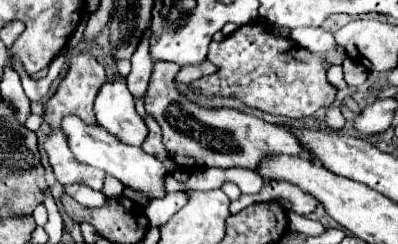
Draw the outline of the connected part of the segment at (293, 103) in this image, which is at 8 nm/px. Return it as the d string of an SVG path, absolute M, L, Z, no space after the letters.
M255 18L249 24L239 26L221 42L211 42L207 58L219 66L219 72L189 84L189 88L203 96L235 98L249 108L257 108L273 116L301 120L313 116L319 108L329 108L333 104L337 90L327 82L327 70L333 64L343 64L343 54L341 46L331 54L309 52L291 38L275 36L265 20Z

